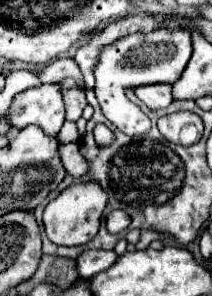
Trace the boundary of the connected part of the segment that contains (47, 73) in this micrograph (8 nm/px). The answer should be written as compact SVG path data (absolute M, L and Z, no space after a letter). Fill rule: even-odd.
M60 57L48 63L44 69L38 71L38 77L42 83L60 83L66 77L72 77L76 81L82 81L82 73L78 71L78 65L70 57Z

